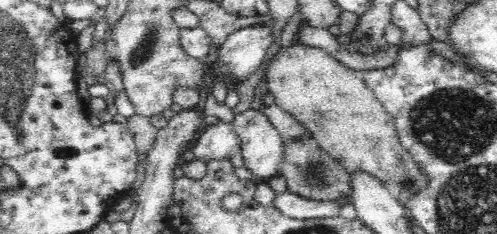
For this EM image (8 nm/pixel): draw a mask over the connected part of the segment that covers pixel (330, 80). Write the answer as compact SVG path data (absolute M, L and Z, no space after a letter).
M297 42L281 49L271 59L265 81L277 105L302 123L321 149L339 160L350 176L366 173L395 195L401 188L417 195L429 187L431 178L399 142L395 118L355 71L343 66L324 49Z

